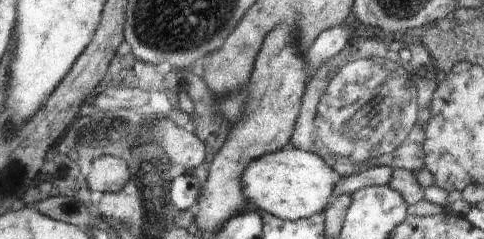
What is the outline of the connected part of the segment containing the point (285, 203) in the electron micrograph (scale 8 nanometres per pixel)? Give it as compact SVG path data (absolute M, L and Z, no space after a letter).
M278 150L251 162L242 176L242 189L250 208L286 221L313 217L325 210L335 195L335 170L319 155L301 150Z

